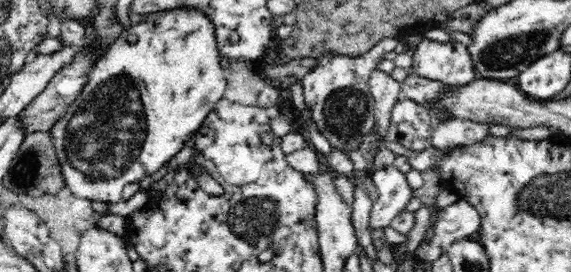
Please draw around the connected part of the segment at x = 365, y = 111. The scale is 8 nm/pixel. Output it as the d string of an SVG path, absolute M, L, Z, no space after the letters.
M386 38L378 42L371 51L358 57L345 55L324 55L318 58L316 66L303 78L303 95L306 106L310 109L310 118L317 124L320 134L328 140L334 151L346 155L354 150L360 150L363 137L375 126L375 102L370 91L370 76L382 54L394 55L397 40Z

